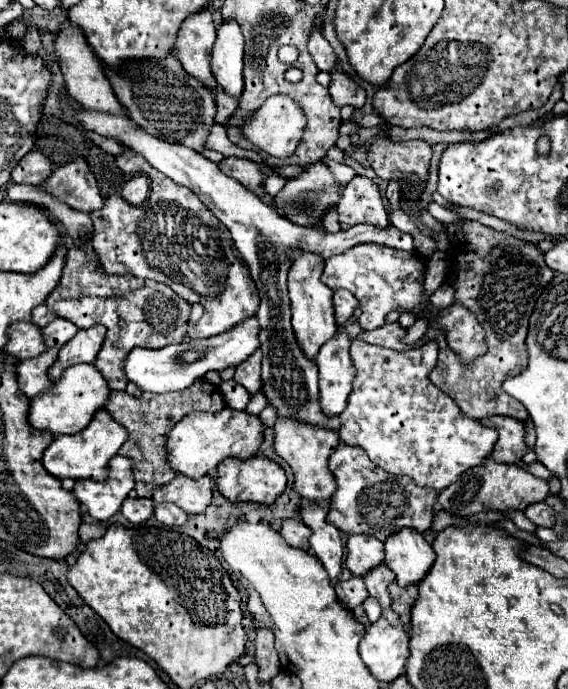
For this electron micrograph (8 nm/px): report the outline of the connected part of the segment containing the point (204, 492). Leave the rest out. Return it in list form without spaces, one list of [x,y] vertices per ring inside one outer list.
[[[177,476],[169,484],[163,484],[151,492],[151,498],[155,502],[173,502],[179,508],[183,508],[187,514],[199,514],[207,508],[213,494],[213,478],[201,476],[201,478],[189,478],[189,476]]]

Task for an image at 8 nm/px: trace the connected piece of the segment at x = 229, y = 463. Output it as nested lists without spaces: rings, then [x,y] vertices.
[[[261,454],[247,460],[227,458],[217,466],[217,472],[219,472],[217,486],[223,492],[223,496],[227,496],[229,500],[253,500],[261,504],[271,504],[287,486],[285,470],[275,460],[265,458]]]

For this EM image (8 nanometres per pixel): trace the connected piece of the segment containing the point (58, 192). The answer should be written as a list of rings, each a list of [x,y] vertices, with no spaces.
[[[77,156],[75,160],[53,170],[47,184],[43,186],[43,192],[81,212],[93,212],[103,206],[97,180],[83,156]]]

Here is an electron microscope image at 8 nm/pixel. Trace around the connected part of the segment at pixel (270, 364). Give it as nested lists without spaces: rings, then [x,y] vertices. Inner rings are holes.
[[[77,110],[77,120],[85,130],[93,130],[101,136],[115,138],[139,154],[145,156],[149,164],[153,164],[159,172],[175,180],[177,184],[183,184],[191,188],[199,200],[229,228],[235,246],[245,260],[245,264],[251,270],[251,278],[257,284],[261,306],[259,306],[259,342],[263,352],[261,362],[261,378],[263,378],[263,394],[271,406],[277,408],[277,414],[281,418],[291,418],[301,424],[311,424],[319,428],[339,430],[339,418],[327,416],[321,410],[319,404],[319,390],[317,390],[317,364],[305,356],[303,348],[299,346],[293,326],[291,326],[291,306],[287,296],[287,270],[289,270],[289,252],[293,246],[301,246],[309,252],[319,252],[323,258],[331,258],[335,254],[341,254],[349,250],[351,246],[363,244],[363,242],[377,242],[385,244],[397,250],[413,250],[413,236],[399,232],[393,226],[387,228],[375,228],[371,224],[357,224],[349,230],[341,230],[337,234],[321,232],[319,228],[305,228],[289,222],[281,214],[275,212],[267,202],[263,202],[255,192],[247,190],[237,180],[229,178],[219,170],[217,164],[203,158],[197,152],[191,152],[191,148],[183,148],[181,144],[171,144],[165,140],[159,140],[139,126],[135,126],[125,116],[111,116],[101,112],[87,112]]]

